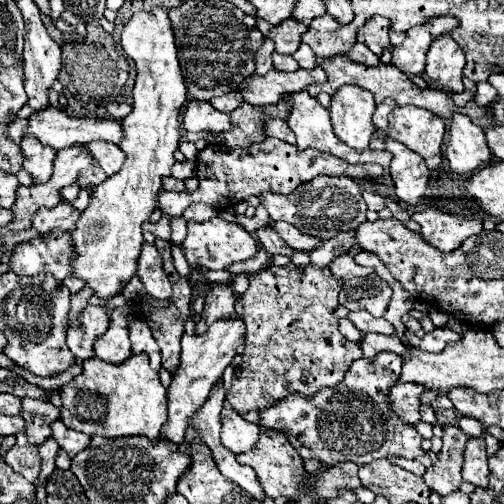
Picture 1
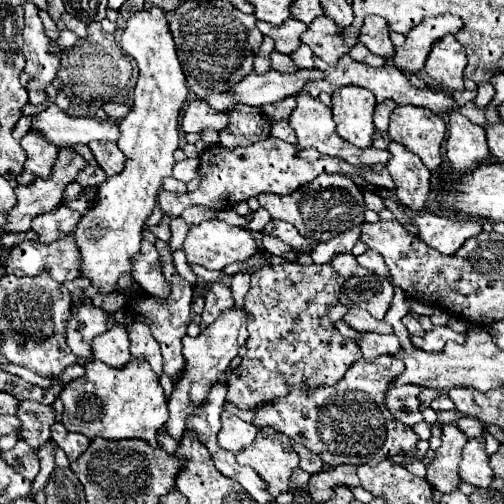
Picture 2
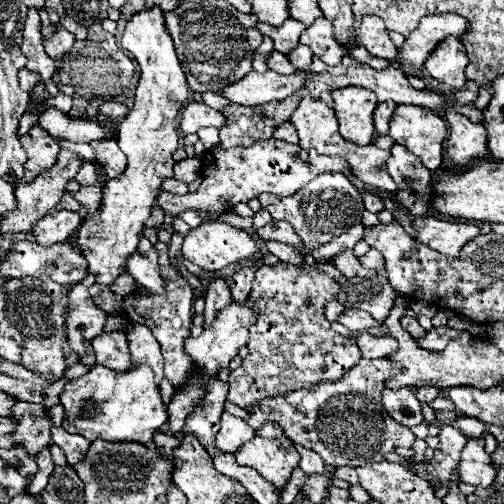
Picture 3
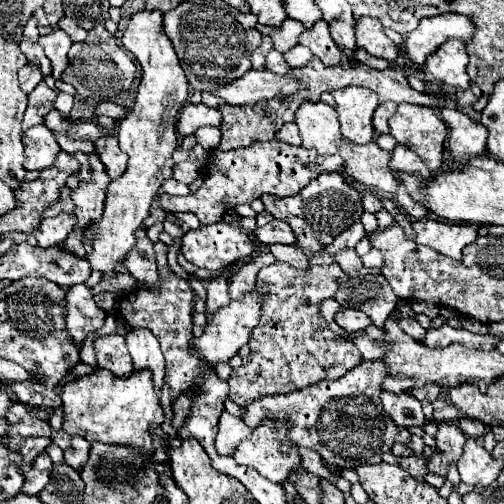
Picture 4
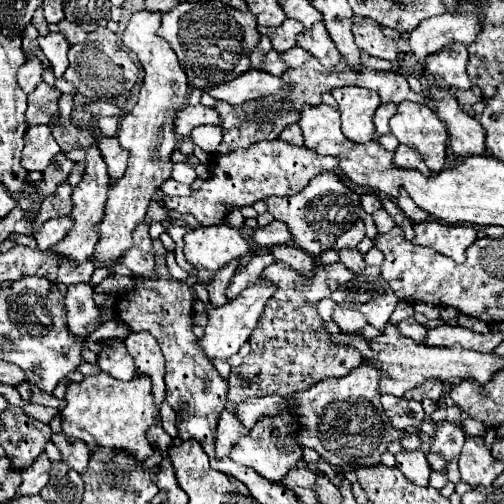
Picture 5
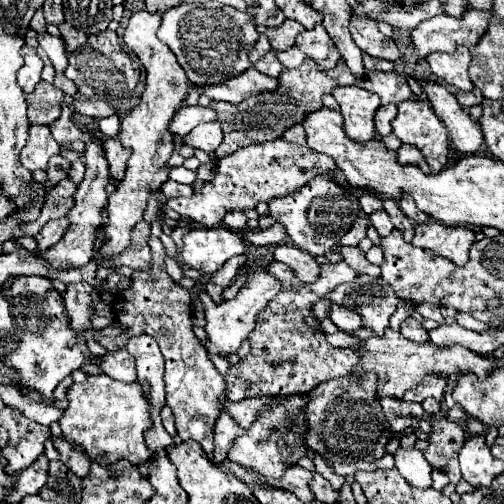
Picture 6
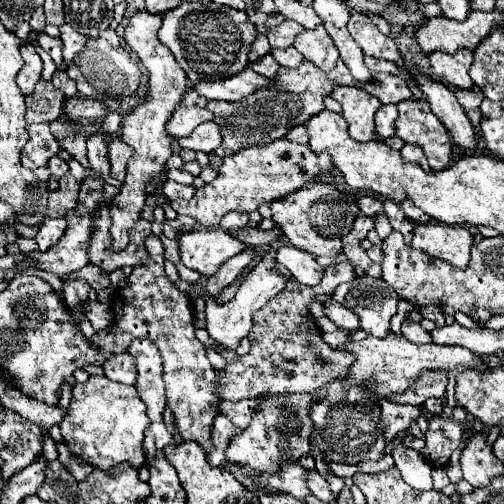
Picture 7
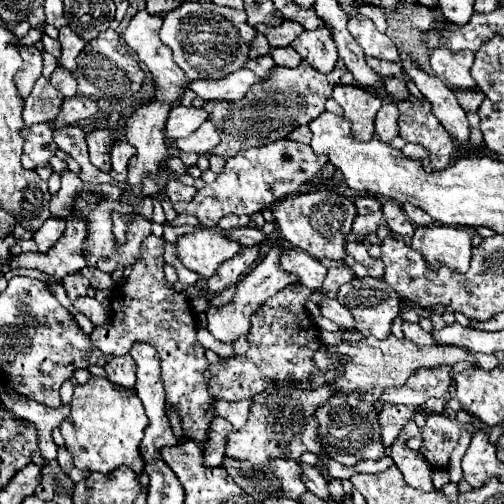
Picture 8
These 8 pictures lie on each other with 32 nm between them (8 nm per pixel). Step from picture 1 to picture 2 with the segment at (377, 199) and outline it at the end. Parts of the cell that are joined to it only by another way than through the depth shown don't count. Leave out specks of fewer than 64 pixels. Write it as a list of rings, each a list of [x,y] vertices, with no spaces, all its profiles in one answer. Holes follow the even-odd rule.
[[[364,192],[364,202],[366,202],[368,210],[374,210],[374,212],[384,210],[384,200],[374,192]]]

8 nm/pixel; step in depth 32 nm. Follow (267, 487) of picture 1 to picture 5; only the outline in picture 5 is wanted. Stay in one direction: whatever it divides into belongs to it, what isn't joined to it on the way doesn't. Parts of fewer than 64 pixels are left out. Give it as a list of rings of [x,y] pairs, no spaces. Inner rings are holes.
[[[288,404],[288,408],[280,408],[280,412],[276,412],[276,416],[264,416],[264,420],[258,420],[248,436],[242,436],[238,440],[238,444],[234,444],[232,452],[228,454],[236,464],[244,464],[254,468],[260,476],[264,476],[266,480],[272,482],[280,482],[286,472],[290,468],[294,468],[298,464],[298,460],[302,458],[302,446],[296,444],[296,430],[298,430],[298,420],[294,418],[294,404]]]

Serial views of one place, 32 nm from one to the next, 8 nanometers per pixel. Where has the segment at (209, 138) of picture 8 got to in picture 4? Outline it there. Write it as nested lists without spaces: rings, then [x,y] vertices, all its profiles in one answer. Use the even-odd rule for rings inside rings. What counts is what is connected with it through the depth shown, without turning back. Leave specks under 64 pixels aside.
[[[204,126],[204,128],[198,128],[194,132],[194,138],[196,142],[204,148],[204,150],[214,150],[220,143],[220,128],[212,128],[212,126]]]

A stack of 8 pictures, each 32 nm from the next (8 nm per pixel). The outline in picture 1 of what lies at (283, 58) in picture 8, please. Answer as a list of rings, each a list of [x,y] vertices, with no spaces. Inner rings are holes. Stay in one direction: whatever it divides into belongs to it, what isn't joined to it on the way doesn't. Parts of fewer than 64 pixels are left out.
[[[302,44],[298,48],[298,52],[292,54],[292,58],[296,58],[296,62],[298,62],[300,68],[306,68],[306,70],[316,68],[316,54],[312,52],[312,48],[308,44]]]

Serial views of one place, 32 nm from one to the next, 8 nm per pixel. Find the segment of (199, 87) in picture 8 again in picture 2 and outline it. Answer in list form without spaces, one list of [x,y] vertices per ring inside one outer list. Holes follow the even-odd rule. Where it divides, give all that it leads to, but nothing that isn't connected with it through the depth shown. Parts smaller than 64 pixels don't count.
[[[268,70],[266,74],[250,72],[244,80],[232,86],[228,94],[238,104],[262,106],[298,94],[308,80],[316,80],[320,76],[322,74],[318,70],[298,70],[292,74],[280,74],[274,70]]]

